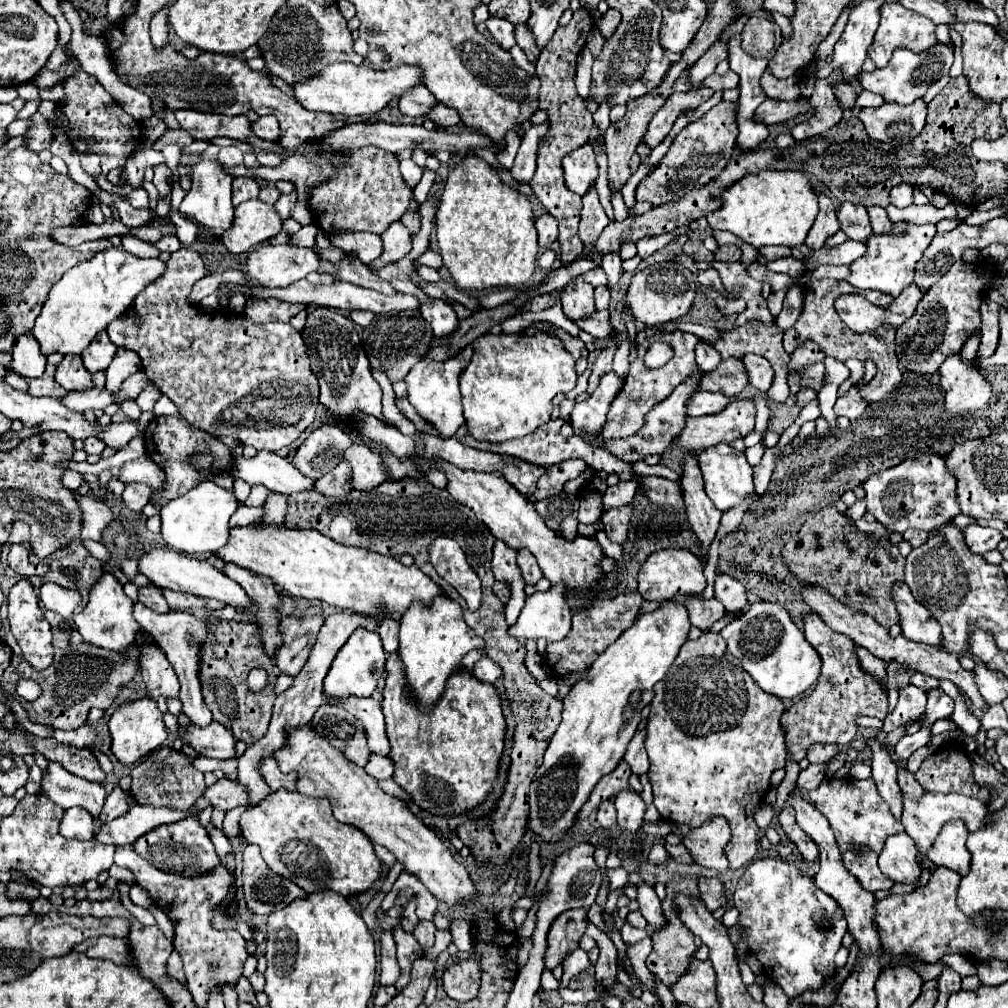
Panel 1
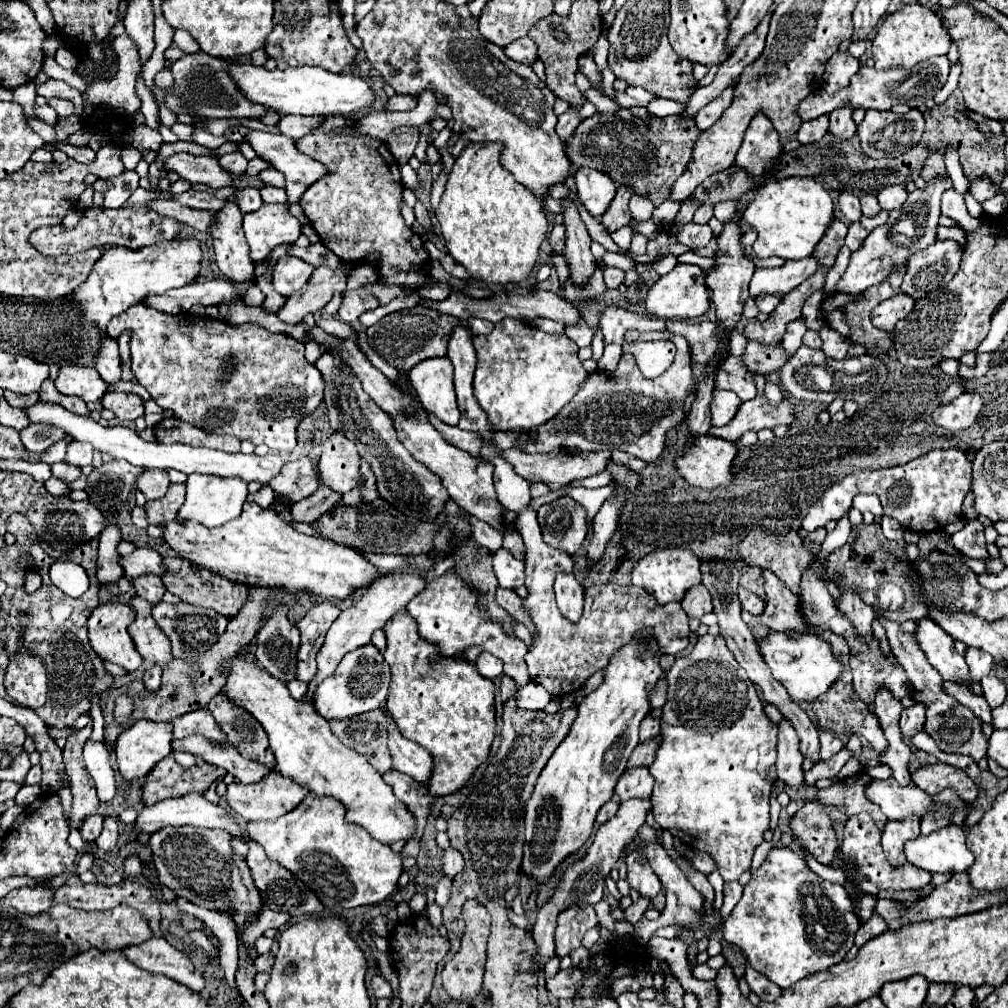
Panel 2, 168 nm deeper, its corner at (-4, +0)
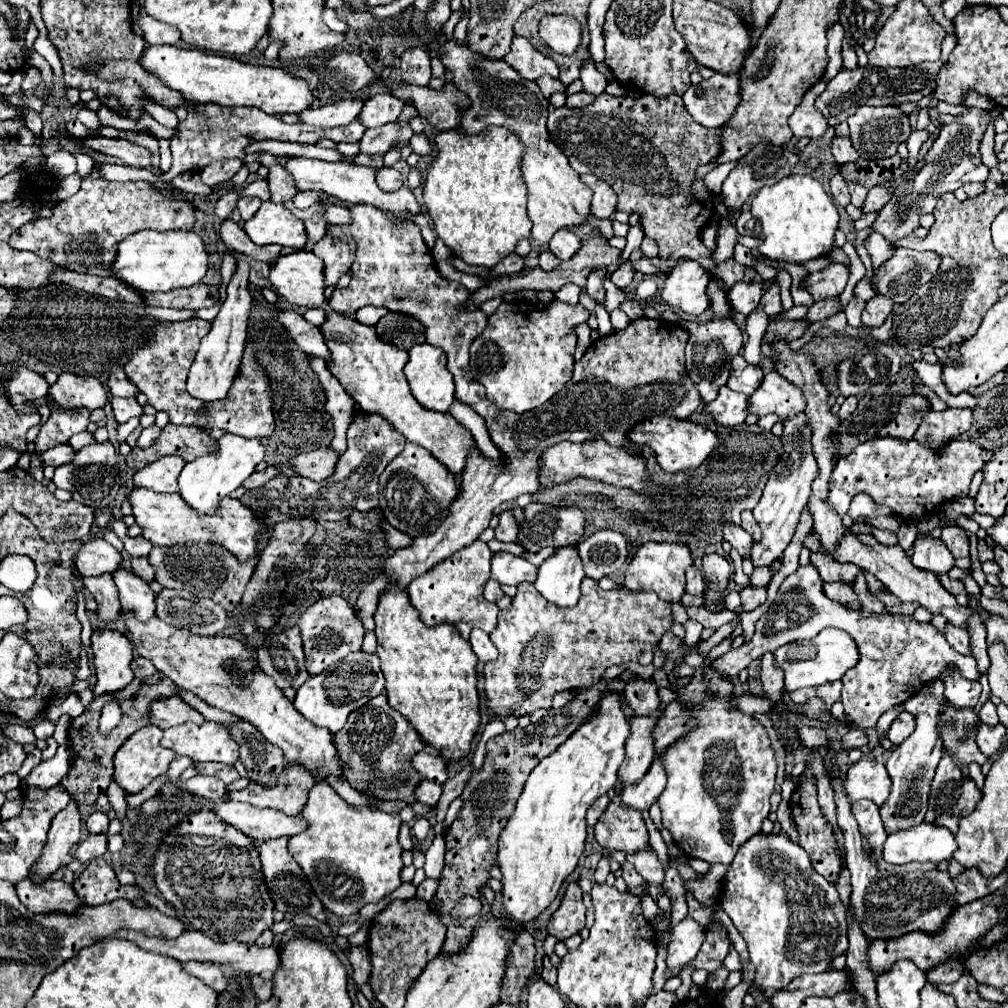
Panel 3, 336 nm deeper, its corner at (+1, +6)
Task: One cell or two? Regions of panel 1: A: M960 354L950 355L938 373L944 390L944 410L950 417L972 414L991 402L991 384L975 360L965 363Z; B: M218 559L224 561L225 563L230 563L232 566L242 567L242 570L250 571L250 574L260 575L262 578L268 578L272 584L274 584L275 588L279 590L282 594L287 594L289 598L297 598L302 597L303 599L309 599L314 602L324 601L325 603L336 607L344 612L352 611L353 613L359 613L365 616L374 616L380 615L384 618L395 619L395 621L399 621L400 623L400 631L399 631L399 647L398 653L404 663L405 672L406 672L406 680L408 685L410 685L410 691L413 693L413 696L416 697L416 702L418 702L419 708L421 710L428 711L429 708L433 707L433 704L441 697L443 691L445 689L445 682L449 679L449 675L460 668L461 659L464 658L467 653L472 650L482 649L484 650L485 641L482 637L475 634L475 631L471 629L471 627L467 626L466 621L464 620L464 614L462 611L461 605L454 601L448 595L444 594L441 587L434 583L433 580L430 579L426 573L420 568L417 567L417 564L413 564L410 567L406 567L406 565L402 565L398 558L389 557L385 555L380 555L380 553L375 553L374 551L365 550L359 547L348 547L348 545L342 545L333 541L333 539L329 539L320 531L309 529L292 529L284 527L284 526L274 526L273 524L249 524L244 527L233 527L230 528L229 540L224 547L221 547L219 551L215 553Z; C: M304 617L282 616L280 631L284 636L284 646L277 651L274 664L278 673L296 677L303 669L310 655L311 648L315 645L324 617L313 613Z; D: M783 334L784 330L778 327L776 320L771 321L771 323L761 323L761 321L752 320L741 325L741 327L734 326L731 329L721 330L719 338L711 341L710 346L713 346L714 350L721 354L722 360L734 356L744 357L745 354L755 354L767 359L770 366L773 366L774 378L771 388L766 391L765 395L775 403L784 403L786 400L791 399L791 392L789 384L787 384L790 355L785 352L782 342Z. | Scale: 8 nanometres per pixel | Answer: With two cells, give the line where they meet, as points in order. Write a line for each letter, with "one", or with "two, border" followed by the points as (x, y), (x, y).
A: one
B: two, border (443, 594), (438, 594), (428, 604), (420, 601), (413, 602), (400, 616), (400, 620)
C: one
D: one

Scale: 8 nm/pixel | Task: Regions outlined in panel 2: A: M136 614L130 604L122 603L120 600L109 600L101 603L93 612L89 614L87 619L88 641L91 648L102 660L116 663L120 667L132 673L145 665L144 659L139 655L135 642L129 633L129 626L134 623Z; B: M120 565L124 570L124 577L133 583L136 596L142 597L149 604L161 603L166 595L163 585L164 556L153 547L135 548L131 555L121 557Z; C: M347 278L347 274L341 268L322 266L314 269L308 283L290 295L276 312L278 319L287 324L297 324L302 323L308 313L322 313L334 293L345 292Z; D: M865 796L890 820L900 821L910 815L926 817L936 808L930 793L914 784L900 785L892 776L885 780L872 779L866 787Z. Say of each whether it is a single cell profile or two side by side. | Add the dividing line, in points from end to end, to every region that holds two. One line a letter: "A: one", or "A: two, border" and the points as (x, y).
A: one
B: two, border (161, 578), (150, 573), (142, 574), (131, 580)
C: one
D: one

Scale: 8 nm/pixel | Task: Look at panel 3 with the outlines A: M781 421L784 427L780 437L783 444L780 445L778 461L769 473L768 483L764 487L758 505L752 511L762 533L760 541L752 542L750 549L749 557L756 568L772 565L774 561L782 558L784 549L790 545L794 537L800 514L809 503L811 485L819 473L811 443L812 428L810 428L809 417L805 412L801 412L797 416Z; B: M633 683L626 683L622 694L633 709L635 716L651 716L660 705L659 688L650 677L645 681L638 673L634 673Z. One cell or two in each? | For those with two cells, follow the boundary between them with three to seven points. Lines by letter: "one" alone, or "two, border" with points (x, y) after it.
A: one
B: one

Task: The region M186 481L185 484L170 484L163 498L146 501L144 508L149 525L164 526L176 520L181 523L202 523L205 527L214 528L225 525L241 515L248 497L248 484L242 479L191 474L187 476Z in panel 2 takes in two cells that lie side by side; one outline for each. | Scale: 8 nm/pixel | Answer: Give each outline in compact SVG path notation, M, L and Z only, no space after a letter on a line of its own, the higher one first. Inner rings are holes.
M191 474L187 476L186 481L186 498L176 515L177 522L197 522L205 527L214 528L225 525L241 515L248 497L248 484L242 479Z
M184 483L170 484L167 493L163 498L157 500L147 500L145 512L149 525L164 526L176 520L181 505L186 498L186 486Z

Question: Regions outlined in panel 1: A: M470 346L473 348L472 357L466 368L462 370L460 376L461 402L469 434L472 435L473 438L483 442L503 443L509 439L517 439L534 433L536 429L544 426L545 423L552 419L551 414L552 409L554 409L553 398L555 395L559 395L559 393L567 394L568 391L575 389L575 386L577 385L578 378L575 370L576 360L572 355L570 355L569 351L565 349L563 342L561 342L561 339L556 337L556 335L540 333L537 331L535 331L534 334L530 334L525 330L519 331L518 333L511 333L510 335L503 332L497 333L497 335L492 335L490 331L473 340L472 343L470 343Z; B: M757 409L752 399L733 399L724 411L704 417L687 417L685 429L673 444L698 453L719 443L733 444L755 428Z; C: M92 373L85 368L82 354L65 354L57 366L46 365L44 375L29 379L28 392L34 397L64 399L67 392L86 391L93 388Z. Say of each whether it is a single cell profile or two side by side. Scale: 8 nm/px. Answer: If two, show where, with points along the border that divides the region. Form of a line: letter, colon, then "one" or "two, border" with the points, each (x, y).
A: one
B: one
C: two, border (56, 366), (53, 378), (68, 391)

